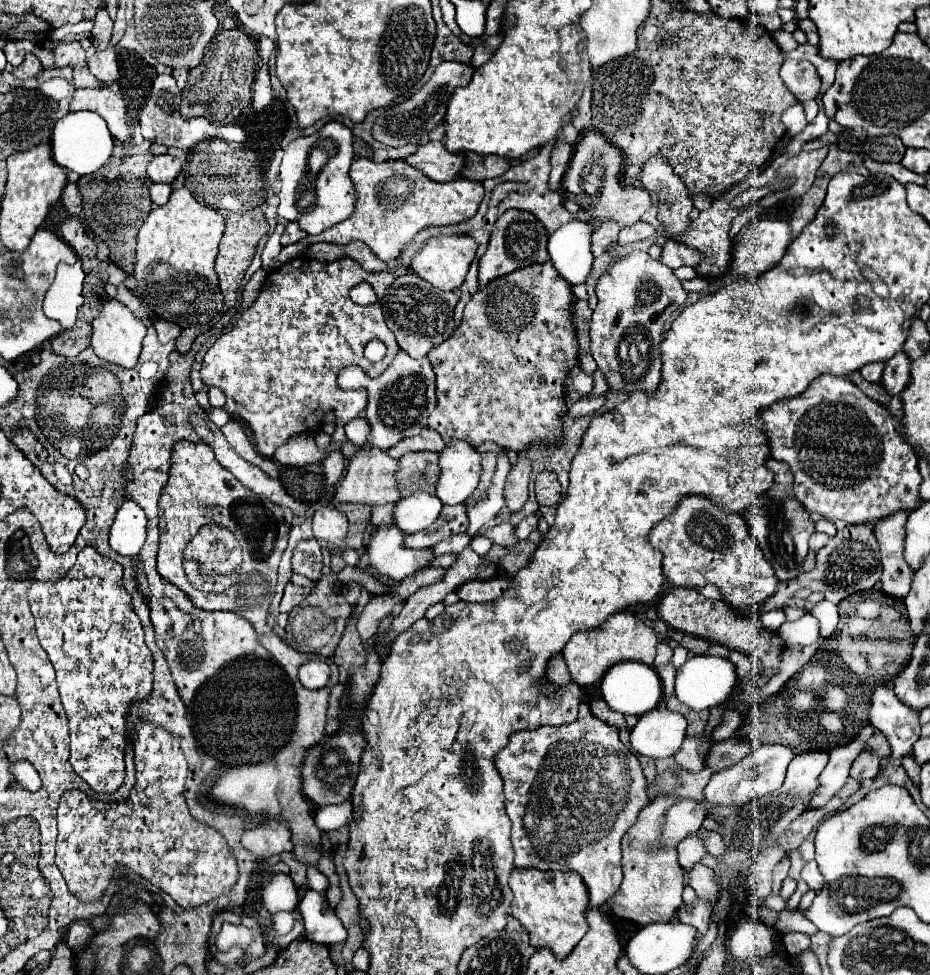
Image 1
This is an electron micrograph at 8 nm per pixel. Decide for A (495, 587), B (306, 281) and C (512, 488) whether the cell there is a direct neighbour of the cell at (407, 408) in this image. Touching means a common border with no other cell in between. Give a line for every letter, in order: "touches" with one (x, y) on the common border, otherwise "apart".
A: apart
B: touches (366, 375)
C: apart

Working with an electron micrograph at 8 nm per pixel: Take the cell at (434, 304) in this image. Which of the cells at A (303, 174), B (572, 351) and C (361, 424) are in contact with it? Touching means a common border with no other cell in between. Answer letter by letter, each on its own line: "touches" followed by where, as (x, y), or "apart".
A: apart
B: touches (440, 343)
C: apart

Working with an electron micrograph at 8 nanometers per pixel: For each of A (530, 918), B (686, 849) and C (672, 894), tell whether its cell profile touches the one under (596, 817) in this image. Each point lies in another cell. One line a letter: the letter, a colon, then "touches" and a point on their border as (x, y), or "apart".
A: touches (560, 871)
B: apart
C: touches (621, 854)

